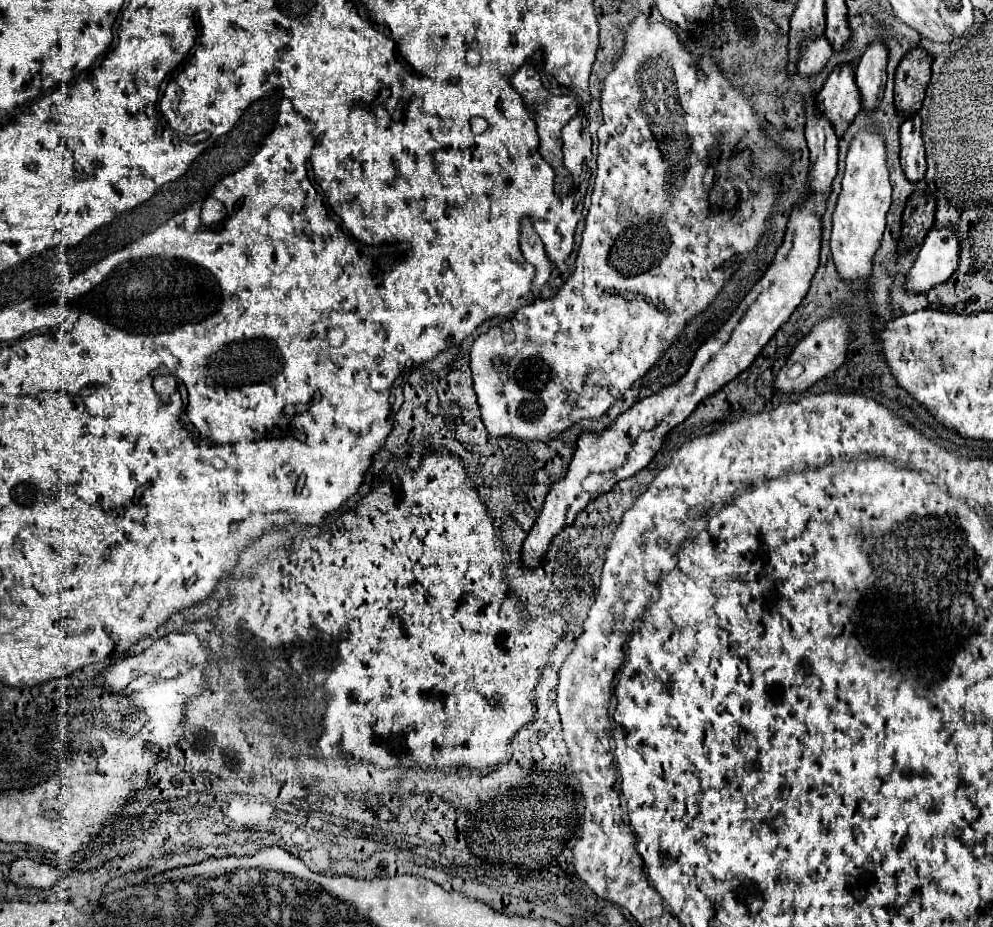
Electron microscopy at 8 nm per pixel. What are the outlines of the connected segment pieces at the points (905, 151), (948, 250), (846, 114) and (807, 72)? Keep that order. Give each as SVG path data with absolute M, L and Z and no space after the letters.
M918 114L904 120L900 128L900 164L904 170L904 176L910 182L920 182L926 174L926 158L924 158L924 142L920 136L922 120Z
M930 230L914 266L910 268L904 290L908 294L922 294L946 282L958 268L958 238L954 230Z
M850 64L836 68L828 76L822 92L816 96L816 110L830 120L836 136L842 138L854 116L860 112L860 92Z
M824 34L815 39L808 39L802 48L802 54L800 54L798 74L802 78L820 74L832 54L833 50L830 50L830 43L824 38Z

